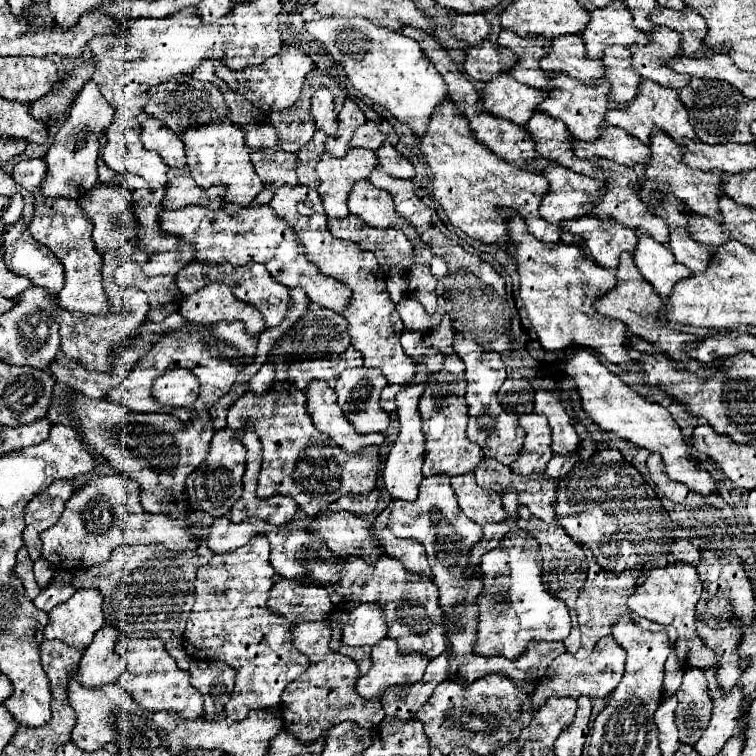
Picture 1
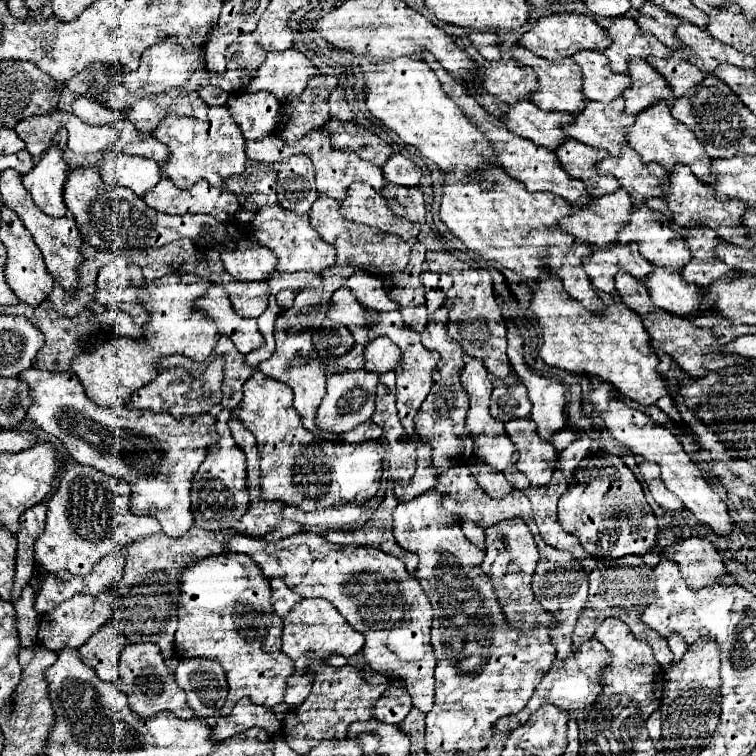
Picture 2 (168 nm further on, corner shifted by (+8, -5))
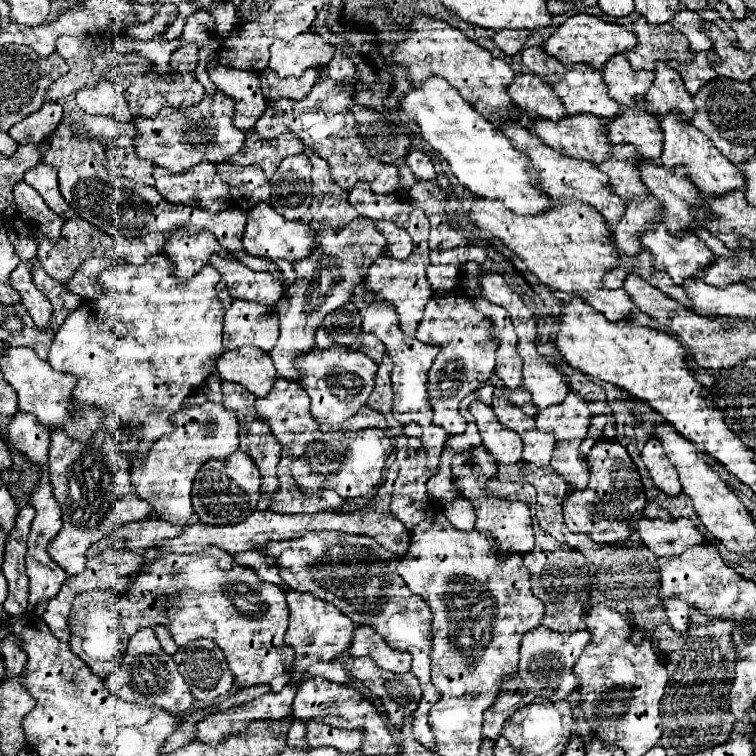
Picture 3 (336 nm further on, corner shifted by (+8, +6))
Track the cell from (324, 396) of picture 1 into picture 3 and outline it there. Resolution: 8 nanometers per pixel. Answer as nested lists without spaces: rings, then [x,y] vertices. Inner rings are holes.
[[[356,218],[342,228],[326,228],[316,220],[308,222],[312,232],[316,234],[316,244],[312,254],[304,260],[294,262],[294,282],[286,290],[284,298],[276,304],[280,316],[280,338],[270,352],[274,368],[282,378],[296,376],[296,356],[314,348],[314,332],[326,314],[336,310],[340,304],[352,300],[354,288],[364,280],[364,272],[372,266],[372,262],[386,252],[386,238],[378,232],[376,224],[370,218]]]

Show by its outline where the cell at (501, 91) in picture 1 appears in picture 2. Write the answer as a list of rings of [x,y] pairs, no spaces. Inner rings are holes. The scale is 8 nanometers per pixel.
[[[526,99],[508,105],[508,113],[502,117],[508,131],[546,149],[552,149],[556,143],[566,139],[566,135],[560,131],[560,123],[568,123],[568,119],[572,119],[572,113],[544,111]]]

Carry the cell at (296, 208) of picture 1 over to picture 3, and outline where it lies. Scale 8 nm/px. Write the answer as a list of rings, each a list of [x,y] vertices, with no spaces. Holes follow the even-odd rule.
[[[258,204],[252,210],[248,210],[248,224],[242,236],[242,246],[250,256],[260,256],[260,258],[286,258],[290,262],[296,262],[300,258],[308,258],[312,252],[314,244],[314,234],[308,228],[306,222],[290,222],[276,214],[274,208],[268,204]]]

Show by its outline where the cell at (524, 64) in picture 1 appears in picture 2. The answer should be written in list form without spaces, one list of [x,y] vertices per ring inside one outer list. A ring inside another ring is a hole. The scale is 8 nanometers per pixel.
[[[514,45],[510,49],[510,55],[512,55],[512,59],[520,61],[522,65],[530,65],[536,71],[536,75],[538,75],[538,89],[532,91],[530,101],[534,105],[538,105],[540,109],[544,109],[544,111],[568,111],[568,113],[576,113],[586,103],[586,99],[584,99],[584,95],[580,91],[580,87],[582,87],[580,69],[574,67],[570,57],[560,59],[560,61],[548,61],[548,59],[532,55],[528,49],[524,49],[520,45]]]

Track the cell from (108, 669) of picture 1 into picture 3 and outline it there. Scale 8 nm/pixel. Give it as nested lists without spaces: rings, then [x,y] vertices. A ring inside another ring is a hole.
[[[208,548],[206,552],[196,554],[162,554],[152,564],[144,564],[144,568],[138,572],[132,586],[124,594],[112,590],[82,592],[72,602],[68,624],[70,650],[78,658],[82,658],[98,678],[110,676],[116,666],[120,666],[126,644],[138,630],[154,626],[166,626],[178,646],[184,646],[196,638],[214,640],[224,650],[234,680],[242,688],[272,684],[272,692],[280,692],[288,684],[294,670],[294,654],[284,644],[284,632],[288,628],[288,604],[284,590],[276,584],[262,582],[252,570],[236,564],[230,552],[224,552],[220,548]]]

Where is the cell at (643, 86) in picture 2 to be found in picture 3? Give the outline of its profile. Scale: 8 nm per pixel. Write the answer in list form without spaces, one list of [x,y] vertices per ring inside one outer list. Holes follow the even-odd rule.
[[[656,64],[656,80],[646,94],[646,108],[652,108],[658,116],[666,116],[668,112],[678,112],[678,116],[686,122],[692,120],[696,106],[692,96],[686,92],[684,82],[668,64]]]

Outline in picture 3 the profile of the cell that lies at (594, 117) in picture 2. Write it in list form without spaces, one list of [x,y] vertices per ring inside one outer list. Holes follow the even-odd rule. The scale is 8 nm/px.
[[[626,108],[620,116],[608,124],[608,138],[614,144],[632,144],[636,150],[650,160],[662,154],[662,130],[660,118],[640,108]]]

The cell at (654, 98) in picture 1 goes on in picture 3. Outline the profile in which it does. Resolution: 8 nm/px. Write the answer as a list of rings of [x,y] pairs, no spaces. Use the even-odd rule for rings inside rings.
[[[670,112],[666,116],[660,118],[662,122],[662,132],[664,132],[664,152],[660,156],[660,164],[664,168],[676,168],[676,166],[684,166],[688,170],[688,176],[692,178],[692,182],[698,186],[700,192],[708,194],[708,196],[724,196],[732,190],[738,190],[744,186],[746,178],[740,172],[740,168],[732,166],[728,162],[726,156],[722,156],[712,140],[708,140],[708,136],[704,136],[700,130],[696,130],[692,124],[682,122],[676,112]]]

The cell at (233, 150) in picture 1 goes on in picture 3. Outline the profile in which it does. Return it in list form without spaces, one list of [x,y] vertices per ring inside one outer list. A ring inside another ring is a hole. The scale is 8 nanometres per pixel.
[[[222,92],[214,96],[204,96],[196,106],[188,108],[162,108],[156,118],[136,118],[138,136],[134,138],[134,148],[140,158],[152,160],[170,172],[186,172],[202,160],[212,160],[214,164],[224,162],[224,158],[234,156],[246,134],[232,124],[232,100]]]

